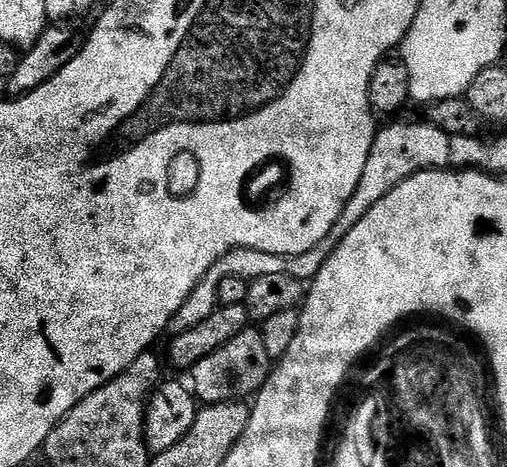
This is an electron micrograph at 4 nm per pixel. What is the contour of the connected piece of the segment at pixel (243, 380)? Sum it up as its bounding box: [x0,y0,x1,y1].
[190,328,274,403]

